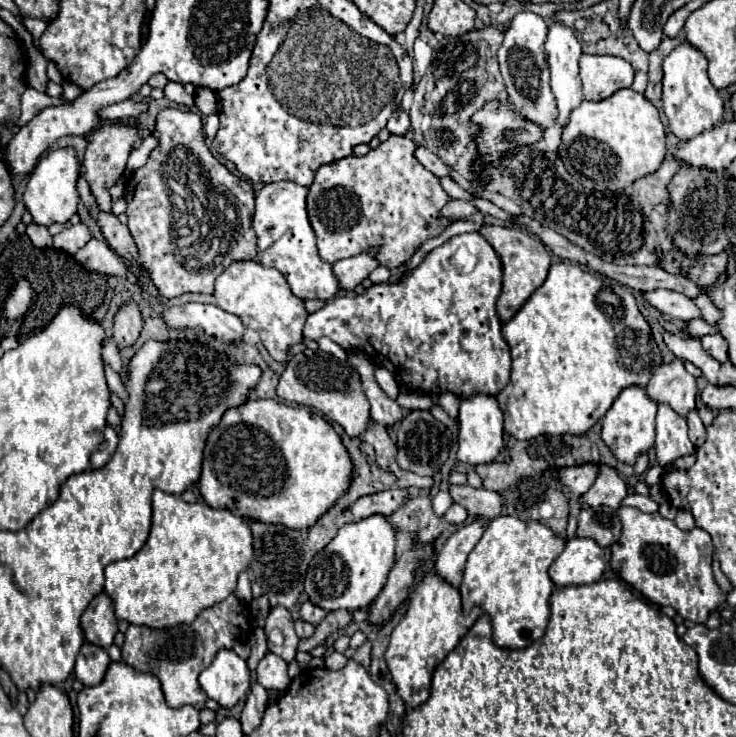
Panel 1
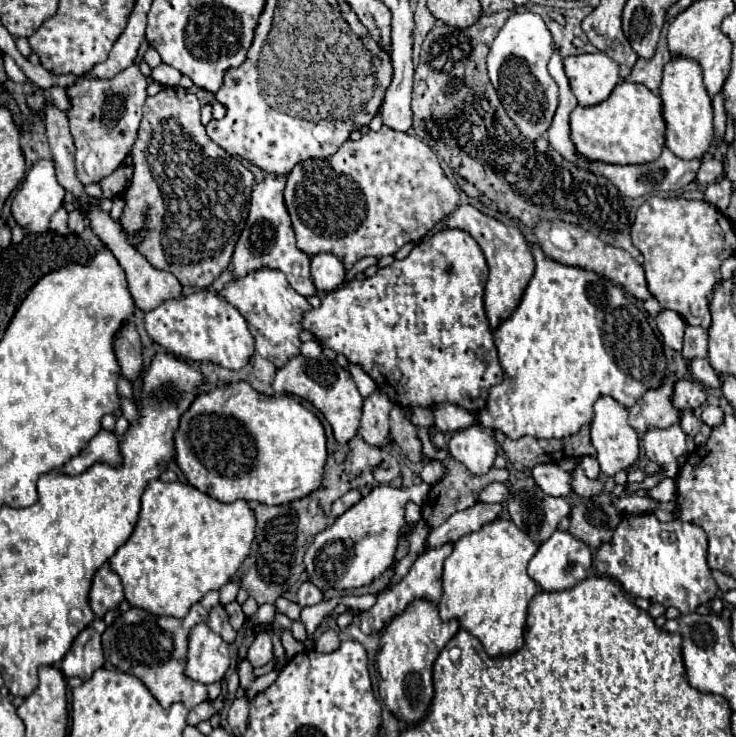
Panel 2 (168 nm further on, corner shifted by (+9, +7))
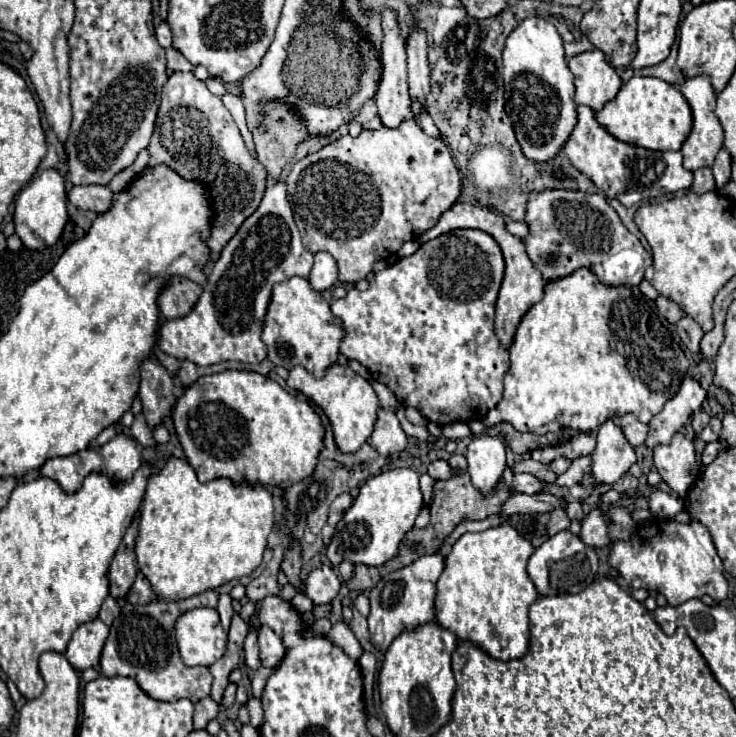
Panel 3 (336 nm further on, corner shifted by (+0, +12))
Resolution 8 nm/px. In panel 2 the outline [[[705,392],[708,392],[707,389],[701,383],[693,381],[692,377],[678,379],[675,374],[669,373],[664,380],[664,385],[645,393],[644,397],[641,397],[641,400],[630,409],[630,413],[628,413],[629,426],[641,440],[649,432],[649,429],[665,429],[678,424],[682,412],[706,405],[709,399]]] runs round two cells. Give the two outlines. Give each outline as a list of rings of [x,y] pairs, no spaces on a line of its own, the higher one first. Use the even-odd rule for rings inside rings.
[[[669,373],[664,385],[645,393],[644,397],[630,409],[628,423],[640,440],[649,429],[665,429],[680,422],[681,412],[671,404],[675,381],[676,375]]]
[[[692,377],[678,379],[673,385],[673,395],[671,395],[671,404],[680,412],[695,410],[696,407],[702,407],[709,401],[705,392],[705,387],[693,381]]]

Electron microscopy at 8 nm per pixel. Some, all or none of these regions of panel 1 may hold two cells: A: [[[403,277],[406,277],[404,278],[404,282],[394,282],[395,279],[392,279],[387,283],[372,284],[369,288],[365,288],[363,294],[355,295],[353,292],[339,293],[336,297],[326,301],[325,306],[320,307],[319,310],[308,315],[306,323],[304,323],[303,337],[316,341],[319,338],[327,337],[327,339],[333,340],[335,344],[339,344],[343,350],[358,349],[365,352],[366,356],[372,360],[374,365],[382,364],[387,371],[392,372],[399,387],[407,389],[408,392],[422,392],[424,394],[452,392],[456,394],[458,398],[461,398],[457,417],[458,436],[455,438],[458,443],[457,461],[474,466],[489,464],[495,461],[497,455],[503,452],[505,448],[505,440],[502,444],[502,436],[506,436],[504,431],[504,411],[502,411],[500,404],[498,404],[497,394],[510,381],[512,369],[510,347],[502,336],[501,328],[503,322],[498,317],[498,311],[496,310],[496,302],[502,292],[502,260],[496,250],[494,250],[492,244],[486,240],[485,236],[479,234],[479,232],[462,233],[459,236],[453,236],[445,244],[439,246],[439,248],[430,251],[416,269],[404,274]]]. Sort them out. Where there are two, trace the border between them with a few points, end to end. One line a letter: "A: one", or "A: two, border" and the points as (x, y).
A: two, border (496, 395), (477, 391), (461, 399)

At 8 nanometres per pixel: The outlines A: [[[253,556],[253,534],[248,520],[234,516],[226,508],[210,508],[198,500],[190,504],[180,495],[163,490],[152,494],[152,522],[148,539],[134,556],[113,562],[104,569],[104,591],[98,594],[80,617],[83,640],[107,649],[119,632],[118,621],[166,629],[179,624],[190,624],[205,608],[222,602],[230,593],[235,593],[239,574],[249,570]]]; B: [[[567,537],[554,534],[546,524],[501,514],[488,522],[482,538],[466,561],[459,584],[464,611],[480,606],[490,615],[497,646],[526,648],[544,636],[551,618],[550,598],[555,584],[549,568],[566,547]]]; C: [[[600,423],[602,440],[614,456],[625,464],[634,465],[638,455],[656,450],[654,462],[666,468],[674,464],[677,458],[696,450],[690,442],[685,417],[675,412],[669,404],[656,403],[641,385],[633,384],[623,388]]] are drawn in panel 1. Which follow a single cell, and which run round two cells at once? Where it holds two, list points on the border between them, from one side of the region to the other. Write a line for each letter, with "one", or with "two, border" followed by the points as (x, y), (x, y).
A: two, border (103, 592), (109, 599), (113, 607), (113, 614), (118, 620)
B: one
C: two, border (658, 403), (654, 417), (654, 442), (651, 447), (652, 449)

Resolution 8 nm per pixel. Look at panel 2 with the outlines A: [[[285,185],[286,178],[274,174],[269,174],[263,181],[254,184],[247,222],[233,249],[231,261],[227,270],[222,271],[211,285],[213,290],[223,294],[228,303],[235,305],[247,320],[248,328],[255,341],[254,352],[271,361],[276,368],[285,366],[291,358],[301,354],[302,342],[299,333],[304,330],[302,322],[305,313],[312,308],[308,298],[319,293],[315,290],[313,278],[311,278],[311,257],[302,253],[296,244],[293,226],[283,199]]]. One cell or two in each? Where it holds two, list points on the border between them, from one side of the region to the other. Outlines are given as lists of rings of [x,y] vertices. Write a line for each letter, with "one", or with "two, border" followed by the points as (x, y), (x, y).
A: two, border (227, 270), (235, 279), (261, 268), (280, 270), (288, 282), (307, 298)

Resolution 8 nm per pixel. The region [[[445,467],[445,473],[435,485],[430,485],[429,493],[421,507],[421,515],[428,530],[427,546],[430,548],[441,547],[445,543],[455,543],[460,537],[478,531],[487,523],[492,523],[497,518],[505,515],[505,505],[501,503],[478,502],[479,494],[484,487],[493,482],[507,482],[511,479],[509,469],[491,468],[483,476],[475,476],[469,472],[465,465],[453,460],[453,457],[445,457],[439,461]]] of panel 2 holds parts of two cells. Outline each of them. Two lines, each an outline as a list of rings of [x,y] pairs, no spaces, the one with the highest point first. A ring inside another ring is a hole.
[[[445,457],[439,462],[445,467],[445,473],[442,474],[441,479],[435,485],[430,485],[429,493],[427,493],[423,504],[421,504],[421,515],[423,515],[422,518],[428,532],[431,532],[434,527],[441,526],[454,513],[473,507],[478,502],[480,492],[487,485],[493,482],[507,482],[507,479],[512,477],[507,473],[510,472],[509,469],[502,470],[497,468],[491,468],[483,476],[472,475],[465,465],[453,460],[453,457]]]
[[[477,502],[473,507],[451,515],[445,523],[428,532],[427,546],[441,547],[445,543],[455,543],[460,537],[478,531],[487,523],[505,515],[505,505],[501,503]]]

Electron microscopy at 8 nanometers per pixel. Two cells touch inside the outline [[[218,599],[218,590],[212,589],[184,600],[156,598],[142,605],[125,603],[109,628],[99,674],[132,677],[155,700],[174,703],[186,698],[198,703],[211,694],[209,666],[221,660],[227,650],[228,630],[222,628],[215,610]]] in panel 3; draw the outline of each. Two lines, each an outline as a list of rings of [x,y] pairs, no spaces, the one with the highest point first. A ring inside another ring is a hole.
[[[212,589],[184,600],[156,598],[142,605],[125,603],[121,606],[120,615],[109,628],[109,635],[100,657],[99,674],[132,677],[147,696],[155,700],[174,703],[186,698],[198,703],[211,694],[213,677],[209,667],[188,667],[184,664],[180,657],[175,624],[182,613],[200,607],[215,608],[218,599],[218,590]]]
[[[200,607],[182,613],[175,624],[180,657],[188,667],[209,667],[226,654],[228,633],[222,628],[215,608]]]

